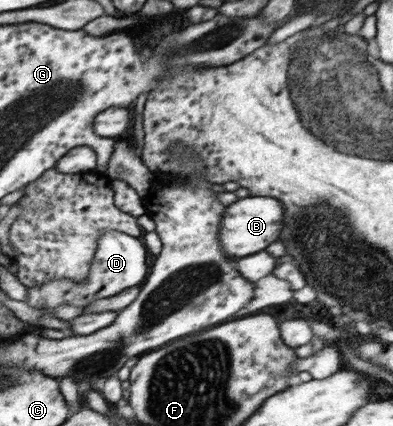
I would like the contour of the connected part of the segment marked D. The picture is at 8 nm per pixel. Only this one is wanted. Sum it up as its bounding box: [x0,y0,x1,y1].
[26,230,150,311]

